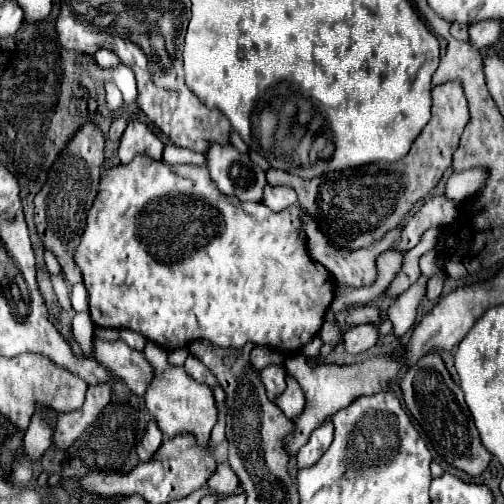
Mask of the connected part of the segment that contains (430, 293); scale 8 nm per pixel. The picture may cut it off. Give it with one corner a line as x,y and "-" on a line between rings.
434,276
428,280
428,290
426,290
426,300
432,304
440,298
442,292
442,284
444,284
444,276

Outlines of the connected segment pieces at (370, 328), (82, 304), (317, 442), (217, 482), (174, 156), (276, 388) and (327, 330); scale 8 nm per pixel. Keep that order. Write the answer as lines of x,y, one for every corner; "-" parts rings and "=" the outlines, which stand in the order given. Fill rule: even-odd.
360,324
360,326
352,326
346,330
344,334
344,348
350,354
360,354
366,352
368,348
372,348
378,340
378,330
374,324
=
76,284
72,288
71,302
76,312
88,311
88,293
83,284
=
326,420
310,434
310,440
296,454
298,468
308,468
308,466
314,466
314,462
318,462
318,458
328,450
332,442
332,432
334,432
334,426
330,420
=
218,464
216,472
208,480
208,486
214,488
220,496
230,496
240,486
240,480
234,474
234,470
230,468
230,464
=
166,144
164,152
162,152
162,162
166,164
206,164
206,156
204,154
196,154
184,148
178,148
174,144
=
266,366
262,372
262,384
266,386
266,396
274,402
286,388
286,370
284,366
=
324,324
318,336
324,344
330,344
330,346
336,346
342,340
342,334
340,334
338,326
334,326
334,324

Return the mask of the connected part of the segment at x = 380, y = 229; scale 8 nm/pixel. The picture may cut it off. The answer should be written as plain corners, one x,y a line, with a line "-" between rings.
454,80
434,86
432,100
430,122
400,162
392,162
388,166
368,164
342,172
330,172
312,180
302,180
284,170
270,168
266,170
266,180
270,184
292,186
298,194
298,206
318,222
318,228
334,242
334,246
348,250
364,248
374,240
380,240
388,230
398,228
420,198
428,196
430,190
440,182
444,170
452,162
452,154
458,148
462,130
470,120
462,84

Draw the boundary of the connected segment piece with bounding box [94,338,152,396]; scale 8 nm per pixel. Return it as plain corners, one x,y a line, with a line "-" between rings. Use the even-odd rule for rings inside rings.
94,338
94,360
118,376
136,396
142,396
152,380
152,370
144,354
130,350
122,340
106,342

